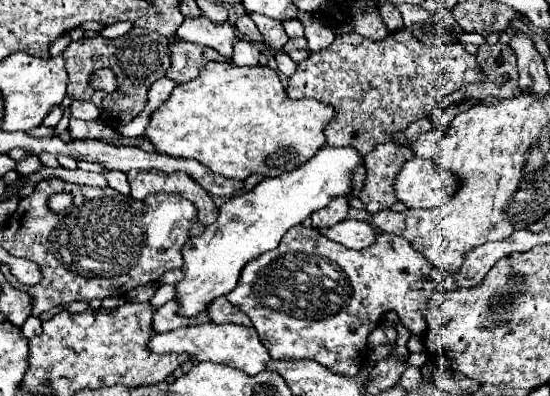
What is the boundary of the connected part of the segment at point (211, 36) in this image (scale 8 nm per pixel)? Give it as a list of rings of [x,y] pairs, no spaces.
[[[206,17],[184,19],[184,23],[178,27],[176,33],[188,43],[206,45],[206,47],[212,47],[214,51],[218,51],[222,57],[232,57],[234,29],[230,23],[214,25]]]

